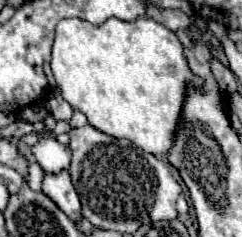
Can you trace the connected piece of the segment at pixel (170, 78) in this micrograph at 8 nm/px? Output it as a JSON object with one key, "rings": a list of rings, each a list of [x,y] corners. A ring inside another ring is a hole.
{"rings":[[[148,16],[136,18],[134,22],[108,18],[98,26],[80,18],[60,20],[56,26],[50,66],[62,98],[74,110],[80,110],[88,118],[90,126],[114,138],[128,138],[154,156],[166,156],[172,148],[174,128],[184,102],[186,80],[202,86],[202,80],[190,72],[176,34]]]}

